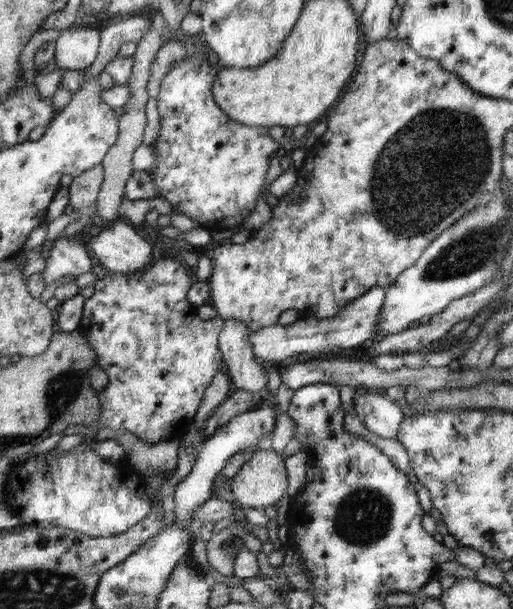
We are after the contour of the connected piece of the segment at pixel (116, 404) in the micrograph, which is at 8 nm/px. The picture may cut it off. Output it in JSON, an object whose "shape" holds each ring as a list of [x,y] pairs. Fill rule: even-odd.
{"shape":[[[171,258],[157,260],[155,264],[151,265],[151,268],[144,270],[142,273],[123,275],[109,272],[105,278],[96,280],[94,289],[94,294],[89,299],[85,299],[81,322],[77,330],[87,336],[90,345],[94,348],[94,352],[97,355],[98,367],[102,368],[107,373],[108,386],[105,390],[97,392],[102,406],[102,418],[98,421],[98,426],[96,426],[96,428],[89,429],[94,430],[99,435],[103,433],[105,429],[119,432],[126,431],[137,436],[142,442],[150,444],[158,444],[164,441],[181,441],[187,434],[189,426],[193,424],[193,416],[197,415],[199,406],[201,406],[205,395],[205,390],[207,390],[209,384],[211,384],[211,378],[214,378],[215,371],[219,369],[221,352],[219,352],[220,348],[217,348],[217,336],[221,336],[223,328],[226,328],[225,320],[219,316],[209,320],[201,320],[200,317],[197,318],[198,307],[191,306],[191,304],[187,302],[189,274],[187,274],[185,266],[181,266],[177,260],[171,260]]]}

